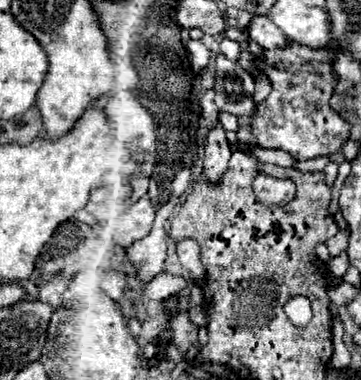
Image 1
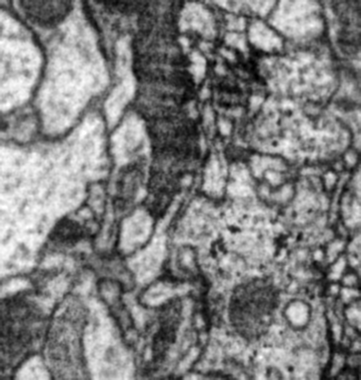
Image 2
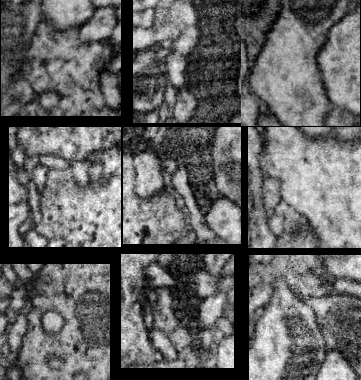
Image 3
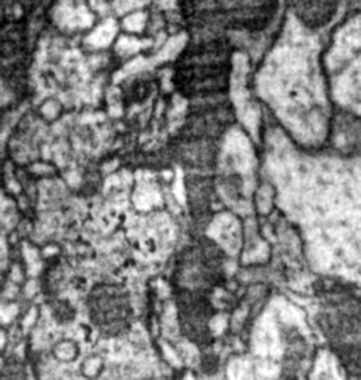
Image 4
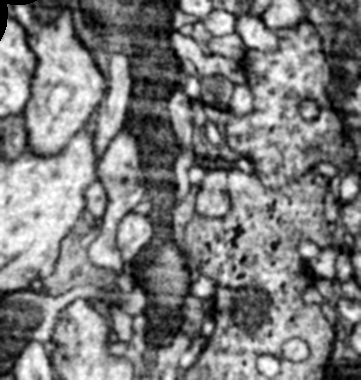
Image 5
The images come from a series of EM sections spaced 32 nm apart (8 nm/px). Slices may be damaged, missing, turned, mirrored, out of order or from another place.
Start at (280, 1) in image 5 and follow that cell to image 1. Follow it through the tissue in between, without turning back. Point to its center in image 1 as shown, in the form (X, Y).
(301, 14)

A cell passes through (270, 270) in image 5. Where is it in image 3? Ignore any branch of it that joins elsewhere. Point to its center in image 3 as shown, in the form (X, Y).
(93, 270)

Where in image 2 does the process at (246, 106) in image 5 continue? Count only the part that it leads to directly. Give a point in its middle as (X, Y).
(258, 97)

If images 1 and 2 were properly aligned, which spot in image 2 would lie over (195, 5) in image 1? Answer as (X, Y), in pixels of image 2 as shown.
(195, 10)

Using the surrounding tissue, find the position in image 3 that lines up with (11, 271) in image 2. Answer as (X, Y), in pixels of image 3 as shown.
(357, 272)

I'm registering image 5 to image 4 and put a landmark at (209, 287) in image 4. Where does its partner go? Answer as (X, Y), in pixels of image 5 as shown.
(151, 287)

